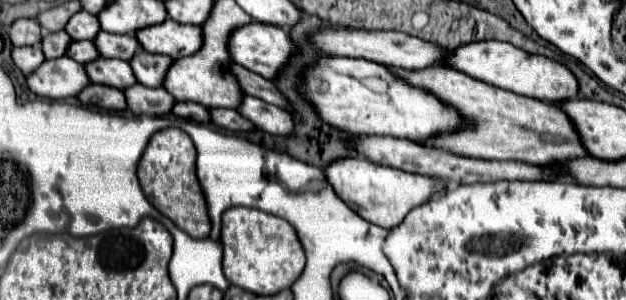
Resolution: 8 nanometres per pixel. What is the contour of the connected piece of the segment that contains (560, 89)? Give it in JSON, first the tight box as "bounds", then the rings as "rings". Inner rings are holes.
{"bounds":[449,40,577,102],"rings":[[[483,40],[475,44],[463,44],[463,48],[451,50],[451,64],[449,68],[455,68],[459,72],[465,72],[473,78],[479,78],[483,82],[489,82],[497,88],[523,94],[535,100],[543,102],[563,102],[577,96],[577,80],[575,76],[559,62],[553,62],[545,56],[527,54],[513,44],[499,42],[499,40]]]}

